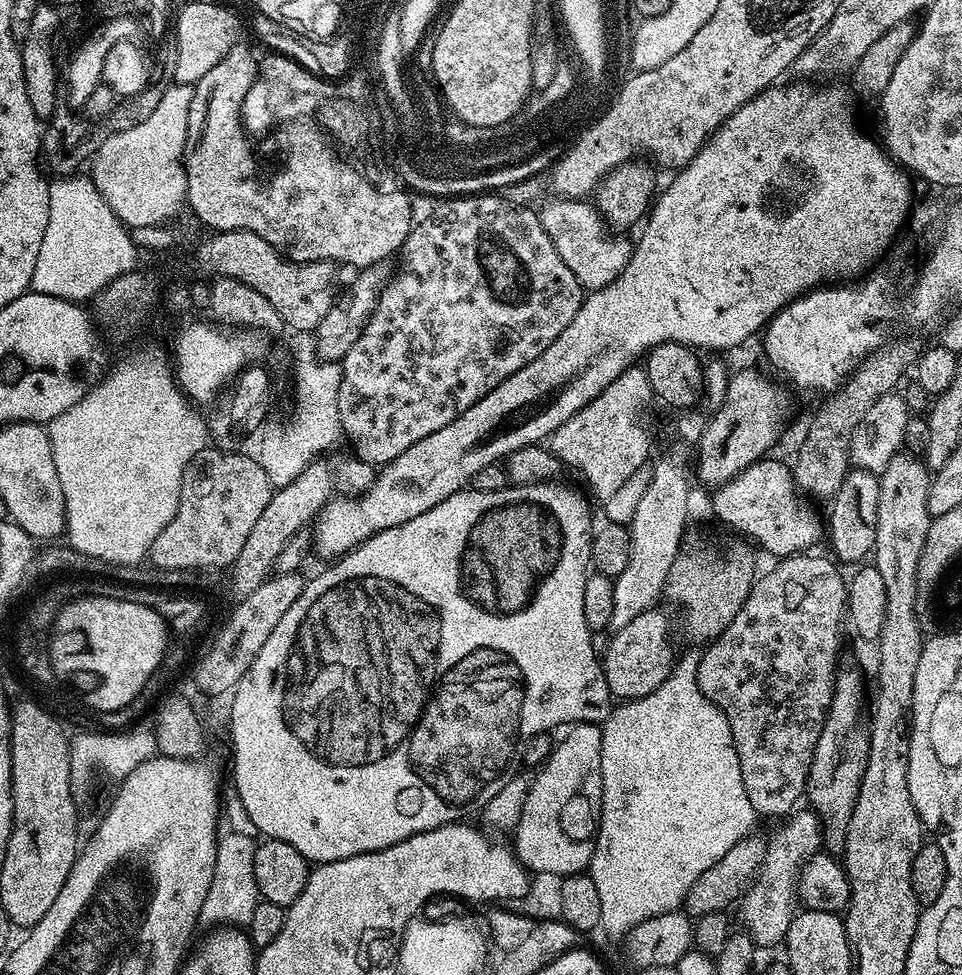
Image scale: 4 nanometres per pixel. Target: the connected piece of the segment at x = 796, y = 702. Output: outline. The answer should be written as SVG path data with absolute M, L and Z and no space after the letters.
M812 554L783 557L773 572L764 577L761 575L753 583L742 610L734 614L734 622L730 622L724 633L703 649L696 671L702 694L724 712L734 738L746 798L750 798L750 806L754 806L760 818L787 817L805 795L814 746L818 746L834 694L840 623L843 625L846 620L848 590L845 577L840 577L835 568L837 565L831 559L808 555Z

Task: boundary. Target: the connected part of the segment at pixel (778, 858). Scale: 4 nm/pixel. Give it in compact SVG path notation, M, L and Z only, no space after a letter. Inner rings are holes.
M811 810L799 812L789 815L781 823L785 824L773 834L772 840L770 836L764 864L760 867L756 879L753 880L752 887L744 893L738 904L740 920L745 924L741 925L761 949L772 948L783 941L790 922L798 911L800 869L822 848L822 825L819 816Z

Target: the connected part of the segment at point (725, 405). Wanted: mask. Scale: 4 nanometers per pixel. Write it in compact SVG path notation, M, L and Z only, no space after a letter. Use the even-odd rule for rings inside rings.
M744 368L741 372L733 371L729 375L726 394L717 407L720 409L713 414L709 424L707 421L703 425L698 436L700 449L696 452L694 476L695 479L697 476L708 490L721 488L739 472L765 459L771 453L768 451L775 446L776 439L788 420L789 392L787 387L781 386L775 379L772 380L767 380L762 373L755 372L752 368Z

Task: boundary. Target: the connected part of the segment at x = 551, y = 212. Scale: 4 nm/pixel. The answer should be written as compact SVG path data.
M549 199L544 209L539 209L538 215L550 242L554 242L554 250L558 250L558 258L566 262L570 274L578 278L581 288L595 290L614 282L618 274L632 257L634 247L627 235L617 234L605 224L599 212L589 210L580 204L562 204Z

